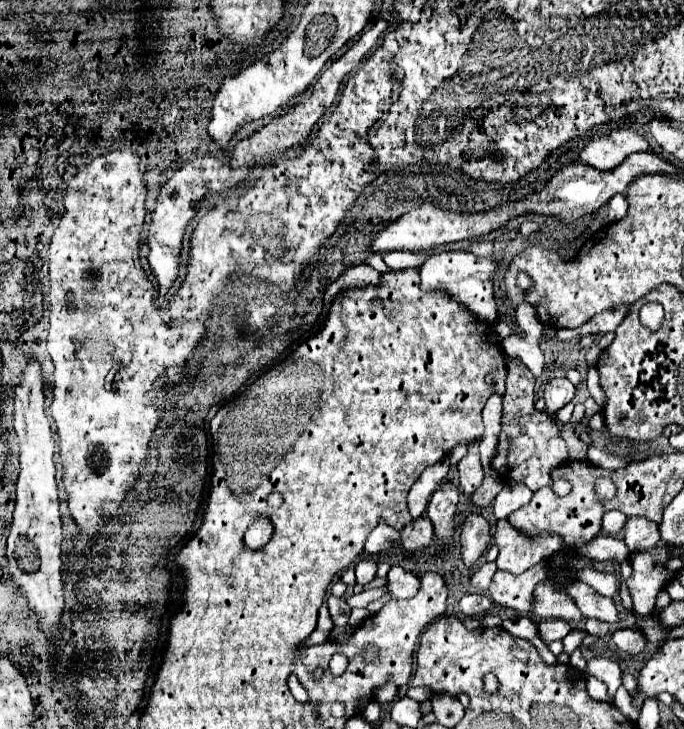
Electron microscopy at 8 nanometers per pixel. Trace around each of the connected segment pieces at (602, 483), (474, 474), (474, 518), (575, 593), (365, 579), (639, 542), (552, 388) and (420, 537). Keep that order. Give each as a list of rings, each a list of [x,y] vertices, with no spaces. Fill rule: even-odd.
[[[601,476],[595,480],[595,494],[599,500],[611,500],[617,494],[617,488],[609,476]]]
[[[481,438],[469,442],[467,454],[457,464],[459,480],[461,480],[461,486],[467,496],[471,496],[475,492],[475,488],[481,484],[483,474],[485,474],[483,464],[481,464],[481,456],[479,456],[479,444],[481,444]]]
[[[469,514],[465,516],[463,524],[461,524],[461,556],[463,562],[467,566],[475,564],[477,558],[487,550],[489,542],[491,542],[491,532],[489,532],[489,524],[481,514]]]
[[[569,582],[571,598],[579,604],[581,612],[585,614],[585,618],[597,618],[601,622],[607,624],[617,624],[619,622],[619,610],[613,602],[613,598],[601,596],[599,592],[595,592],[593,588],[589,588],[585,582]]]
[[[367,560],[359,562],[359,564],[355,566],[357,584],[361,584],[361,586],[369,584],[369,582],[375,578],[375,572],[377,572],[377,564],[375,564],[375,562],[367,562]]]
[[[629,518],[625,524],[627,548],[631,552],[647,552],[659,546],[659,528],[647,518]]]
[[[555,378],[545,386],[546,409],[549,414],[555,414],[559,408],[569,404],[575,396],[575,386],[567,378]]]
[[[427,516],[413,520],[407,528],[401,530],[401,544],[407,550],[421,552],[431,544],[431,540],[433,540],[433,524]]]

